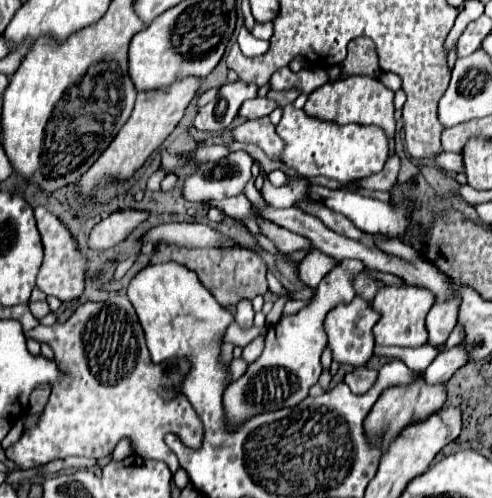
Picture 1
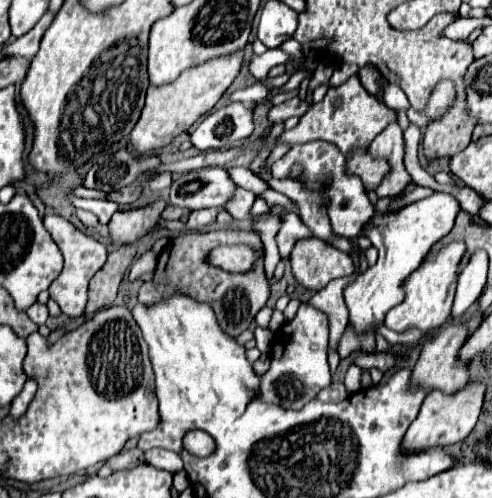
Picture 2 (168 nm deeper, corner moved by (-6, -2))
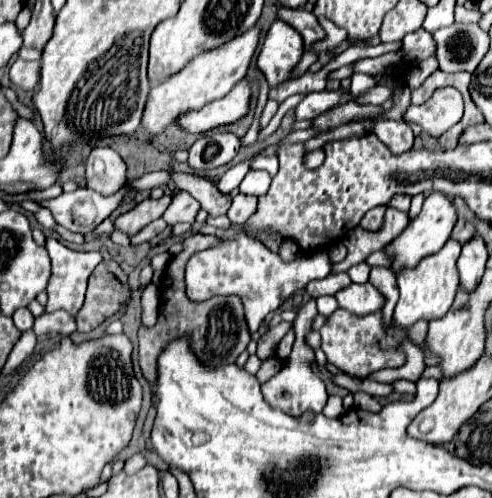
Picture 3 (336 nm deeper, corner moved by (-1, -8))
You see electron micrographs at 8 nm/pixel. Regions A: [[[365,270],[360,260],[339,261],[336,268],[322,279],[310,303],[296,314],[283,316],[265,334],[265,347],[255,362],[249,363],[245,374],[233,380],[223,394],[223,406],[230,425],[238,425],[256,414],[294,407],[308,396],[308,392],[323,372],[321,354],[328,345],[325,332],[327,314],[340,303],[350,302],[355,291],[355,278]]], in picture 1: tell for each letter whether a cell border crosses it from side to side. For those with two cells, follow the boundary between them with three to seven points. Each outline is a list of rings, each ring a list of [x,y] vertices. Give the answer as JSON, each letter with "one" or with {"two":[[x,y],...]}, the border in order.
{"A":"one"}

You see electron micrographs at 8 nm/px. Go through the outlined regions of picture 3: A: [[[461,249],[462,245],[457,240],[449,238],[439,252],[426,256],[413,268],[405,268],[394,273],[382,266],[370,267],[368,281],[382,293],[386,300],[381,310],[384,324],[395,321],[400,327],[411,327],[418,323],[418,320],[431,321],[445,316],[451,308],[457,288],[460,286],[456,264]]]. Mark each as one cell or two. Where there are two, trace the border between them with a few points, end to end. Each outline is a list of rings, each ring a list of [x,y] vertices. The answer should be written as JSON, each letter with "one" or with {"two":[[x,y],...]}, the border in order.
{"A":{"two":[[396,273],[395,282],[398,287],[398,298],[393,308],[392,320]]}}

